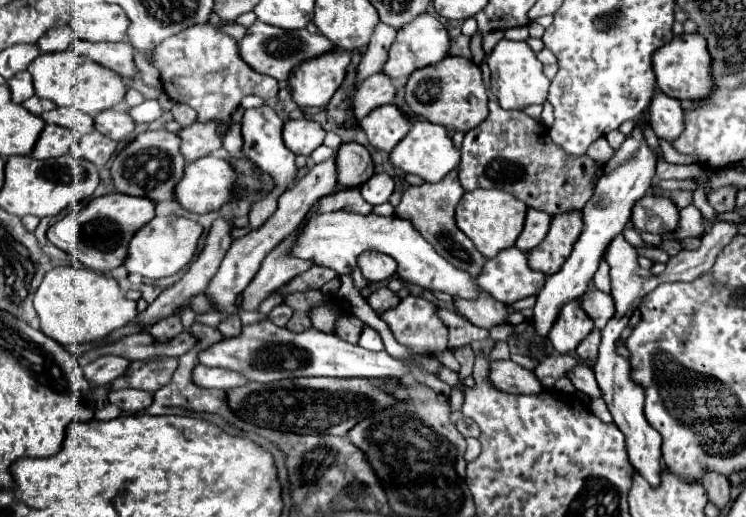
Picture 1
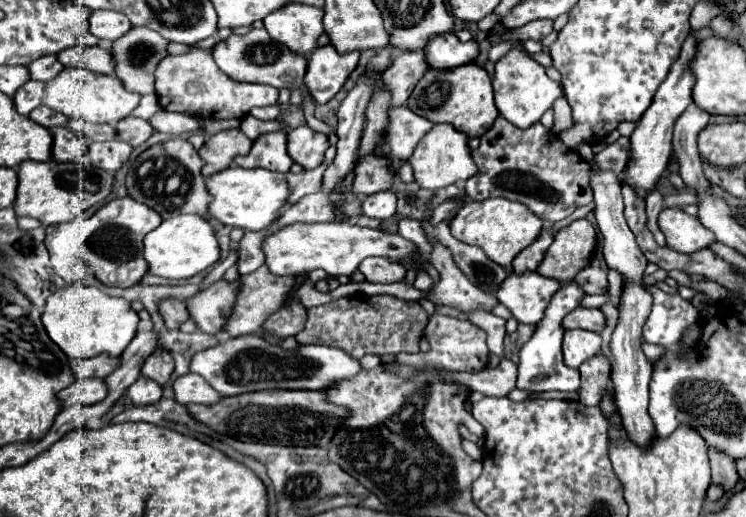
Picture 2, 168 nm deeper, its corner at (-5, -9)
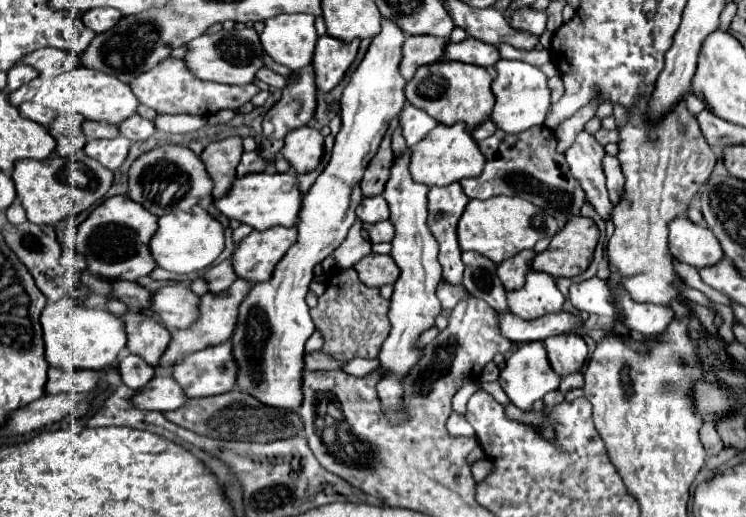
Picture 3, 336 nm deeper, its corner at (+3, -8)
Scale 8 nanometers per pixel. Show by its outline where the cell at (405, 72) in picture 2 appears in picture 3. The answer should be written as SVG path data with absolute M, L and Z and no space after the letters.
M413 35L407 37L403 43L403 59L399 65L401 77L405 77L405 81L411 81L411 77L415 75L417 67L421 65L431 65L433 61L443 57L443 47L449 39L439 39L433 35Z

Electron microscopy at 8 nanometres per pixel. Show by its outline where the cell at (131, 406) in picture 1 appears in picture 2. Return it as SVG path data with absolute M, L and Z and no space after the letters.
M141 376L129 390L127 390L127 396L129 396L129 402L135 404L135 406L147 406L147 404L155 404L159 398L161 398L161 386L147 378L147 376Z

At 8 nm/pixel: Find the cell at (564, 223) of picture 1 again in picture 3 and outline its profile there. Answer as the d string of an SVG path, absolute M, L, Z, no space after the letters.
M571 217L551 239L549 247L533 259L533 269L559 277L581 275L593 261L599 229L593 219Z

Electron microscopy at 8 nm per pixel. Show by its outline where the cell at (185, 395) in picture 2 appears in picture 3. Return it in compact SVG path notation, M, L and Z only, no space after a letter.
M155 375L143 391L133 399L133 403L139 409L151 409L151 411L171 411L179 409L187 397L183 397L183 389L175 385L175 379L171 375Z

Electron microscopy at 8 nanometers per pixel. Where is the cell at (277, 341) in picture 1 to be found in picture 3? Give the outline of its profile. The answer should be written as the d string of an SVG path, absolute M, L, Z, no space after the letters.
M225 341L215 347L201 349L197 353L187 355L183 361L177 361L173 365L173 377L175 381L185 389L187 397L211 397L221 395L231 389L235 389L235 375L239 373L235 359L231 357L231 343Z

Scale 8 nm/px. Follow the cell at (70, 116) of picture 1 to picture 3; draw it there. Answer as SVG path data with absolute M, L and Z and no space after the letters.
M83 121L83 133L85 133L87 141L91 141L91 139L113 139L119 135L119 127L109 125L109 123Z

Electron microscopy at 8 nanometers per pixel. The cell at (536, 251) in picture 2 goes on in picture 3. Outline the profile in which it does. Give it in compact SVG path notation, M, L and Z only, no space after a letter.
M525 249L523 253L517 253L515 257L509 257L507 261L499 263L497 275L505 287L505 291L519 289L525 283L525 275L531 269L531 261L537 253L533 249Z

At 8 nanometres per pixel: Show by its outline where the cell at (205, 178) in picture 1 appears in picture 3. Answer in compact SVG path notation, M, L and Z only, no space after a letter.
M277 171L247 173L243 177L237 177L235 183L231 185L229 193L215 199L213 205L227 219L235 219L257 231L263 231L263 229L271 229L275 225L291 227L297 221L297 213L301 209L301 193L297 189L295 173L277 173Z

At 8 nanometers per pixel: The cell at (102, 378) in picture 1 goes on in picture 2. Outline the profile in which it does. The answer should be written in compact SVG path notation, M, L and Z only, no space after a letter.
M89 378L73 382L67 390L61 390L57 394L57 400L63 408L75 406L75 404L97 404L107 396L107 388L103 386L101 378Z

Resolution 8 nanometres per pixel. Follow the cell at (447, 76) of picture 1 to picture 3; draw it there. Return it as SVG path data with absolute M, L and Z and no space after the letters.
M435 61L417 69L415 77L405 85L405 99L409 105L429 113L437 123L455 125L461 121L467 125L467 129L475 129L479 123L487 121L493 111L491 75L479 65L461 61Z

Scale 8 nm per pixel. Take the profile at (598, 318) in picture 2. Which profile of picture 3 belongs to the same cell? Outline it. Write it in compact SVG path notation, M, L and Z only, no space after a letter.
M559 311L551 315L543 315L539 319L525 321L513 313L499 315L499 327L501 335L511 339L513 343L531 343L531 341L545 341L551 335L561 333L573 333L583 325L583 321L577 315Z

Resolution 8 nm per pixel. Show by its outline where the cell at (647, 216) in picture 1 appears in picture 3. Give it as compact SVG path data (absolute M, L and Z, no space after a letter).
M675 217L669 225L669 251L681 263L693 267L715 265L723 257L717 237L707 225L695 225L687 217Z

